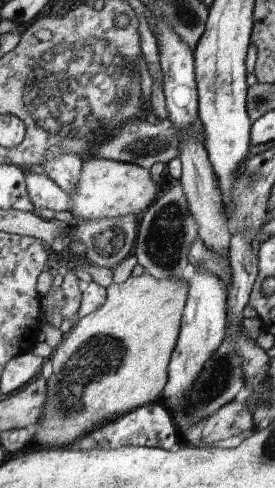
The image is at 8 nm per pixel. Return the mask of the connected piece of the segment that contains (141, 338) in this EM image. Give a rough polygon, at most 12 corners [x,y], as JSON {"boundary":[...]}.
{"boundary":[[190,280],[107,288],[50,356],[40,444],[168,386]]}

